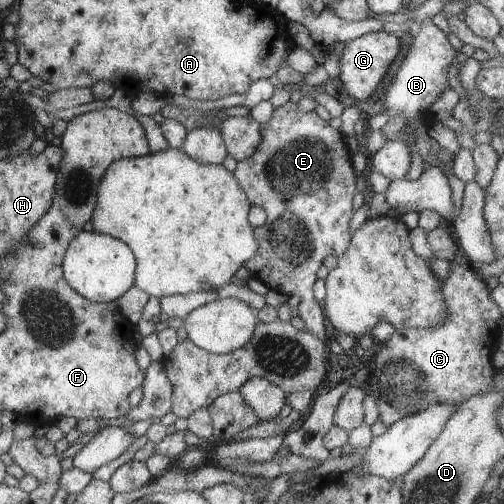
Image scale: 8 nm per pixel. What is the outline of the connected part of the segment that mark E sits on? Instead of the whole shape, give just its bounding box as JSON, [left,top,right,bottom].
[234,102,357,338]

